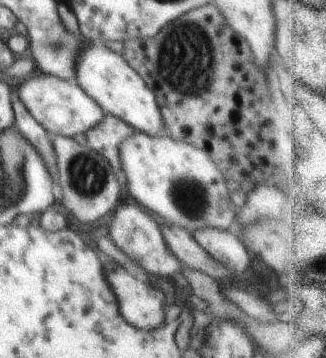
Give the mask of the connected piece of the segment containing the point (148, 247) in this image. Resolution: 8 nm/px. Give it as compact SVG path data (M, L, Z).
M124 200L124 204L115 210L108 221L108 230L114 238L114 242L118 244L118 248L122 248L128 256L132 256L144 270L148 270L152 274L168 276L168 280L171 282L179 277L178 273L182 265L172 252L168 252L168 246L162 238L160 222L151 212L144 210L142 206L138 206L134 201L128 204L128 201Z

